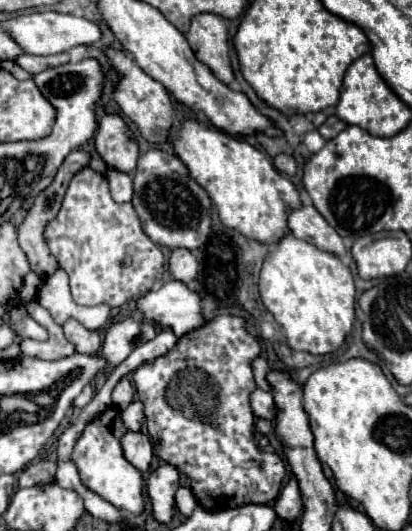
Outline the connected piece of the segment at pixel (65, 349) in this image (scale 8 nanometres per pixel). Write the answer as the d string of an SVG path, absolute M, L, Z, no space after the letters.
M57 325L57 335L49 335L49 339L43 341L43 343L33 341L33 339L23 339L21 341L21 351L23 351L23 355L35 357L35 359L57 361L57 359L73 355L75 345L65 339L61 325Z

